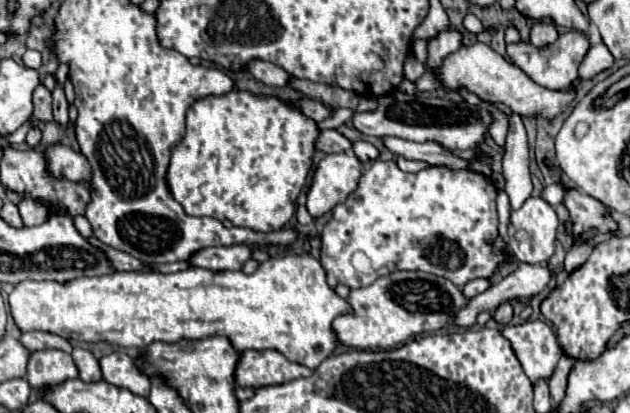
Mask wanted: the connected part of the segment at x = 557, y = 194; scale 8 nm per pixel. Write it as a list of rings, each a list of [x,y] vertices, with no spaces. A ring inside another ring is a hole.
[[[549,184],[543,188],[543,194],[541,194],[551,206],[557,206],[563,202],[563,188],[561,184]]]

